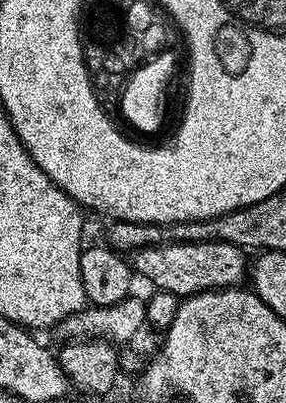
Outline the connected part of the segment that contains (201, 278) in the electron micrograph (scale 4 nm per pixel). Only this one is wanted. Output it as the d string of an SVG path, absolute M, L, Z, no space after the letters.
M205 241L204 243L170 243L160 247L146 247L134 252L129 262L134 274L143 279L148 279L150 285L157 291L168 291L180 297L199 295L203 291L217 291L228 287L239 287L244 282L249 271L249 259L246 259L244 248L226 243L225 241Z

